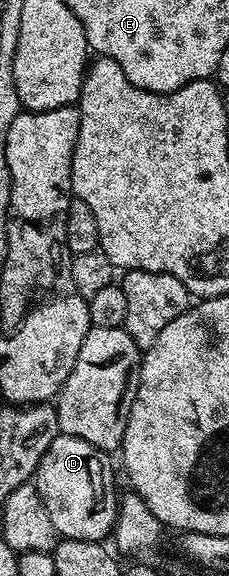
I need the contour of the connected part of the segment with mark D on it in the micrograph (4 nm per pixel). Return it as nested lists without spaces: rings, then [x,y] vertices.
[[[62,433],[45,449],[33,482],[41,501],[45,501],[56,536],[97,543],[114,532],[120,496],[115,495],[115,475],[107,459],[108,456],[89,445],[89,441]]]

